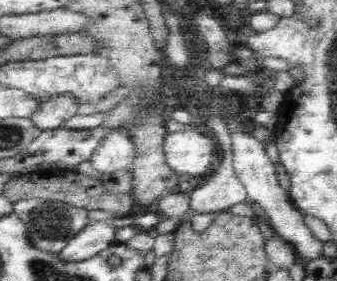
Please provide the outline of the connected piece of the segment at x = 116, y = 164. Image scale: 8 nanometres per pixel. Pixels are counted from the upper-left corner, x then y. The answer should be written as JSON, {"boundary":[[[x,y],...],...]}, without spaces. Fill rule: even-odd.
{"boundary":[[[123,127],[109,129],[101,136],[101,142],[89,158],[97,172],[114,172],[128,168],[133,161],[134,147],[127,130]]]}

